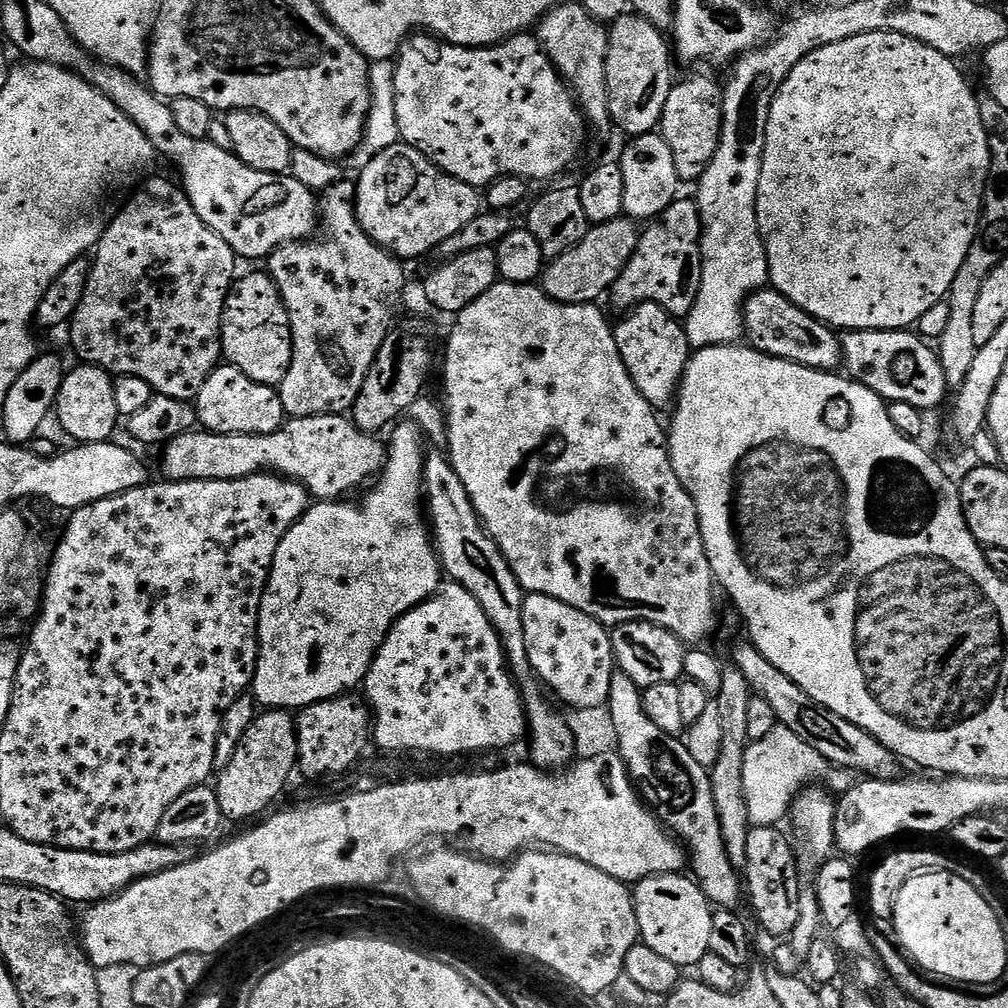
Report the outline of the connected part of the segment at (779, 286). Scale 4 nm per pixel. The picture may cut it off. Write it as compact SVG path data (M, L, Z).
M871 32L870 34L858 34L854 38L846 38L846 42L834 42L834 46L822 46L822 50L814 50L814 54L806 54L794 70L782 82L774 102L770 106L770 118L766 122L766 138L764 139L764 157L762 158L762 170L758 178L758 194L756 195L756 217L760 227L760 236L764 239L764 249L768 255L768 279L771 287L781 292L794 306L806 310L808 316L821 320L829 328L847 330L850 332L895 332L908 330L919 325L922 314L930 310L930 306L941 303L947 297L954 278L958 278L958 270L962 270L962 262L966 262L966 254L970 254L970 246L974 242L976 232L980 228L980 210L984 198L984 183L988 180L988 167L990 166L990 146L986 126L982 126L982 114L977 93L972 93L966 77L960 73L960 68L953 57L942 54L914 38L906 38L906 34L894 34L893 32Z

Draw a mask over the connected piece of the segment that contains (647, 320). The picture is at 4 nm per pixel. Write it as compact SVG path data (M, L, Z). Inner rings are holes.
M638 304L625 316L628 317L614 328L618 354L622 354L622 362L642 398L646 398L653 408L663 410L675 401L680 391L680 379L688 365L690 345L684 325L657 304Z

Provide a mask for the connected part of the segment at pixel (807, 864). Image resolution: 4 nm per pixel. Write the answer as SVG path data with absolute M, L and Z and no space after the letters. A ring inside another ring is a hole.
M808 786L796 795L796 799L792 801L790 809L790 821L792 820L792 828L800 835L800 848L798 844L798 865L799 879L803 881L800 885L800 897L798 898L798 922L794 923L794 928L790 935L790 943L800 957L805 957L810 950L810 946L814 946L814 942L821 935L822 921L820 919L820 907L818 906L818 898L816 897L816 875L820 872L820 866L825 860L833 855L836 847L836 839L834 838L834 818L836 817L836 800L833 793L829 792L823 786Z

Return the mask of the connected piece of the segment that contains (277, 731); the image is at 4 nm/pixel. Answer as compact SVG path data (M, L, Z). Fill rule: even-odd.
M288 710L261 711L250 730L246 730L242 742L238 742L234 758L230 758L225 768L219 769L217 780L214 780L218 806L222 806L225 821L248 820L251 816L267 813L273 807L271 804L283 794L292 772L294 776L297 771L297 754L298 738L293 713Z

